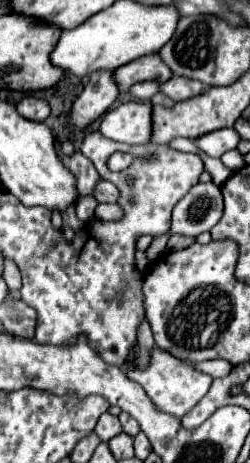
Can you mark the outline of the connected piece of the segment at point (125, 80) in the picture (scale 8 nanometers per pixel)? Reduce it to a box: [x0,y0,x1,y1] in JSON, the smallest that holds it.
[115,54,173,92]

